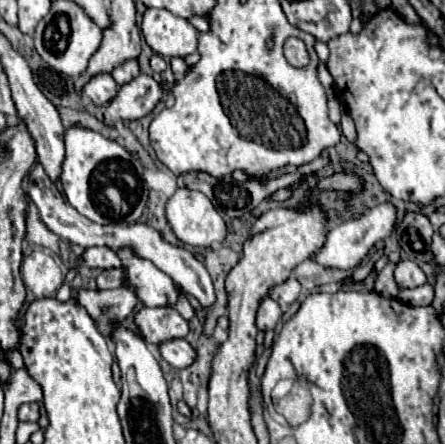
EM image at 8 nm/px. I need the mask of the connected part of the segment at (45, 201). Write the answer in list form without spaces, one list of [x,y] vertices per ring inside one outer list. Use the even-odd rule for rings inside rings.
[[[38,163],[36,169],[30,173],[28,179],[24,179],[24,191],[28,193],[30,201],[38,207],[40,217],[44,221],[44,225],[56,233],[58,237],[76,243],[84,249],[94,247],[94,245],[104,245],[112,251],[120,251],[122,247],[130,247],[138,257],[152,261],[160,271],[164,271],[168,277],[172,277],[172,281],[176,285],[180,285],[186,293],[190,293],[192,297],[198,299],[198,303],[202,305],[202,309],[208,309],[214,305],[216,295],[214,295],[214,287],[212,287],[212,279],[204,267],[204,263],[200,263],[188,249],[178,247],[168,243],[156,229],[148,227],[146,223],[134,223],[134,225],[98,225],[98,223],[90,223],[90,219],[78,215],[78,211],[74,211],[74,207],[70,207],[62,193],[58,191],[58,187],[50,181],[50,177],[44,173],[42,165]]]

